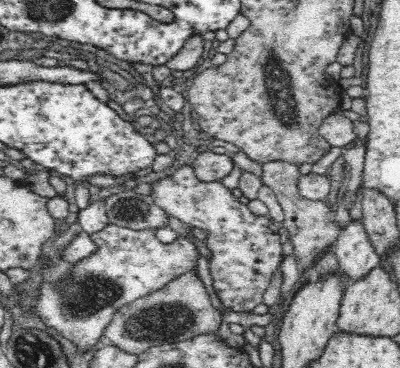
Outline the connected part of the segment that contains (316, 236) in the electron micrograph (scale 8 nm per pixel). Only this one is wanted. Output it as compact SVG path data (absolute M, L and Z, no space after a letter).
M269 161L263 164L262 182L273 188L284 213L282 224L293 244L293 256L297 259L300 271L310 266L325 250L333 249L337 237L341 235L341 227L336 222L327 220L330 208L325 201L310 200L298 192L299 167L285 161Z

